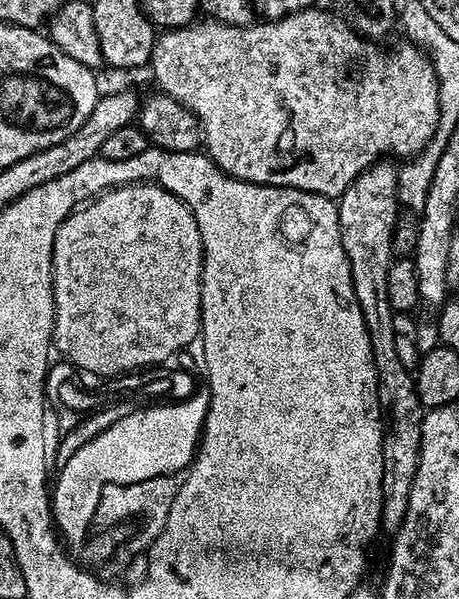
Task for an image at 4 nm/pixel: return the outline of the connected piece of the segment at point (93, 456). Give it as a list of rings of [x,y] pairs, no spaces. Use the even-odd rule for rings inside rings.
[[[197,391],[185,400],[162,404],[159,412],[128,418],[121,415],[117,423],[107,426],[102,433],[92,434],[88,438],[89,501],[97,501],[97,485],[102,485],[104,481],[141,480],[142,477],[183,465],[189,460],[193,442],[201,439],[208,410],[208,392]]]

